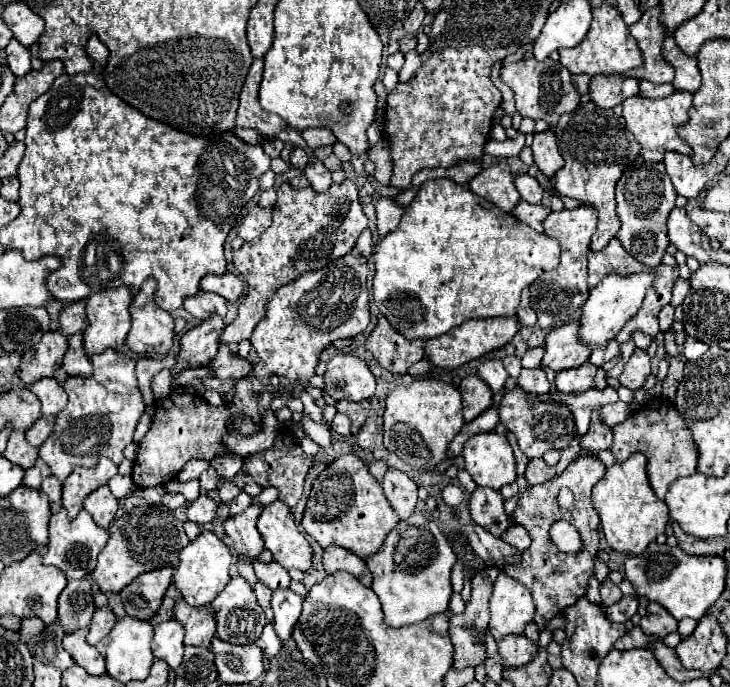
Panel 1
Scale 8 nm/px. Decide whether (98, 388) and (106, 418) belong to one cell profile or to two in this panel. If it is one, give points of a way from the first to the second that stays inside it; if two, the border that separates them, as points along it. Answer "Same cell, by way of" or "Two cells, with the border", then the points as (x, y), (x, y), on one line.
Same cell, by way of (100, 405)

